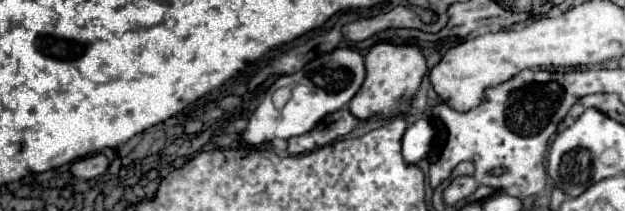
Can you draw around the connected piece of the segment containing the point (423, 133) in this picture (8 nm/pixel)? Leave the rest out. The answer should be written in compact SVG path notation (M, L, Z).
M416 120L408 126L404 138L402 138L402 154L406 164L418 164L432 146L434 140L434 128L428 120Z

